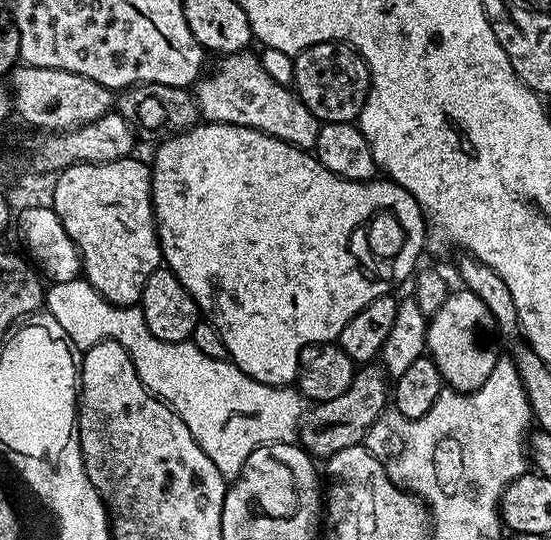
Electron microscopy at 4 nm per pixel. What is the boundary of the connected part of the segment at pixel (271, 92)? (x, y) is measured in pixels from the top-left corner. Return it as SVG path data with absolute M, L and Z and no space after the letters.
M244 49L238 54L221 55L214 71L203 73L198 79L192 93L198 101L199 115L208 122L252 128L307 152L313 151L320 125L318 118L304 108L289 85L281 86L266 71L265 64L250 53Z

